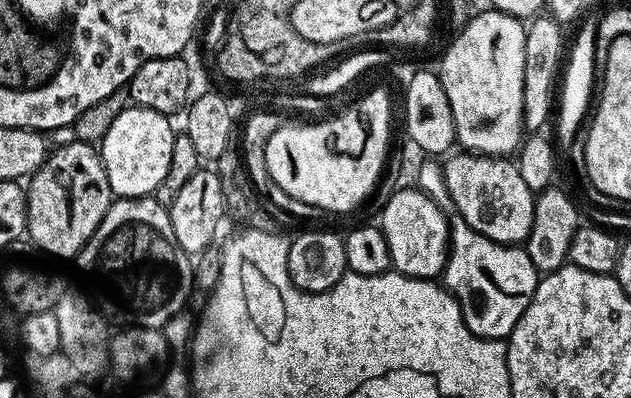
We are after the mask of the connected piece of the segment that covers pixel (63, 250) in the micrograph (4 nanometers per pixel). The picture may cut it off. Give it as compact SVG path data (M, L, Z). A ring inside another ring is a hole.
M78 139L70 146L53 147L46 162L27 181L26 191L27 239L49 257L61 256L68 261L79 256L114 199L99 151Z

